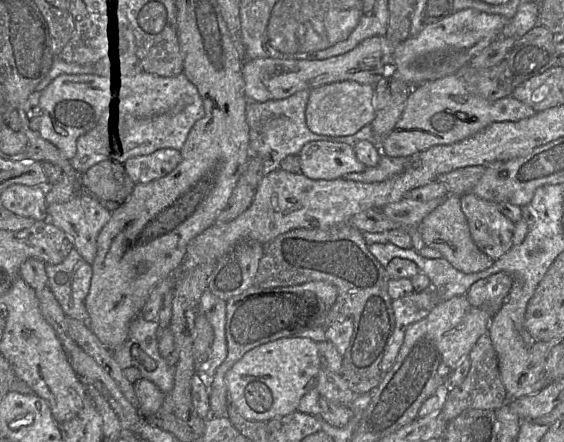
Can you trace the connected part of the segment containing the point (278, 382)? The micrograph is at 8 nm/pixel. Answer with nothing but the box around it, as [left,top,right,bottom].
[226,337,321,423]

